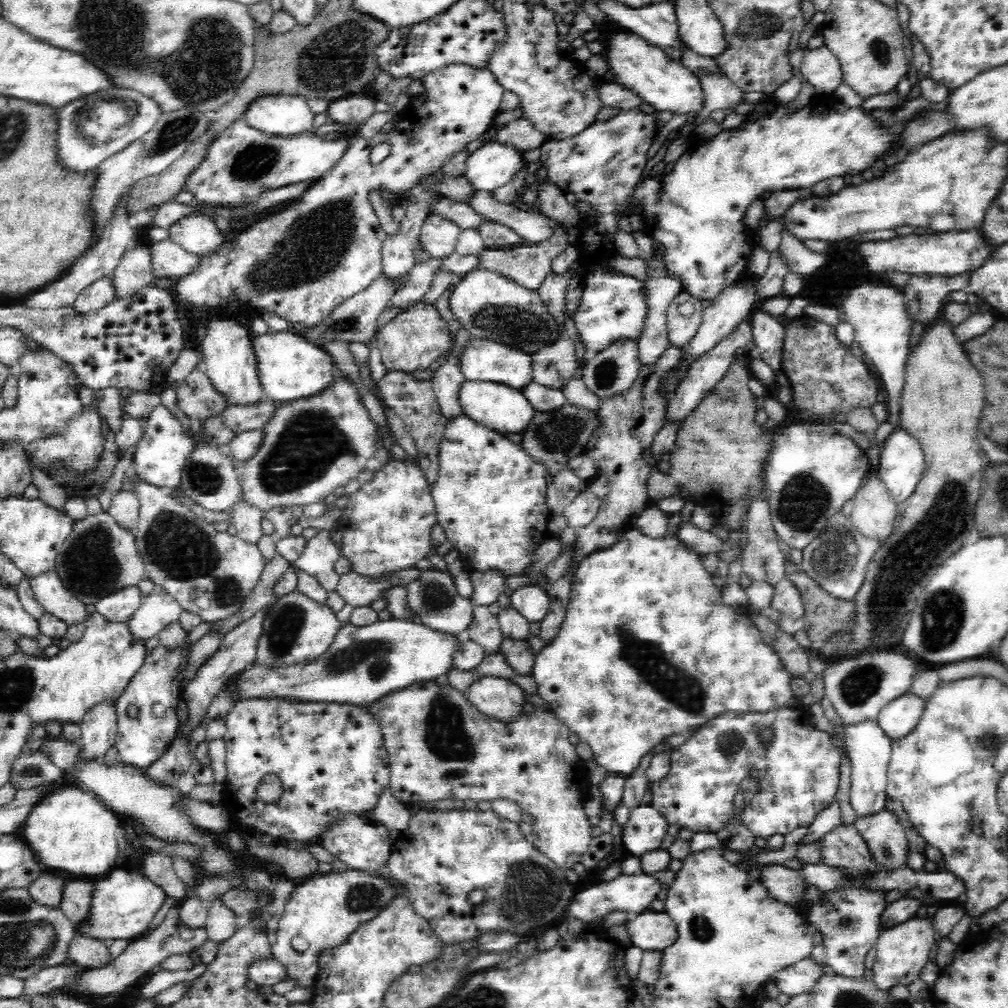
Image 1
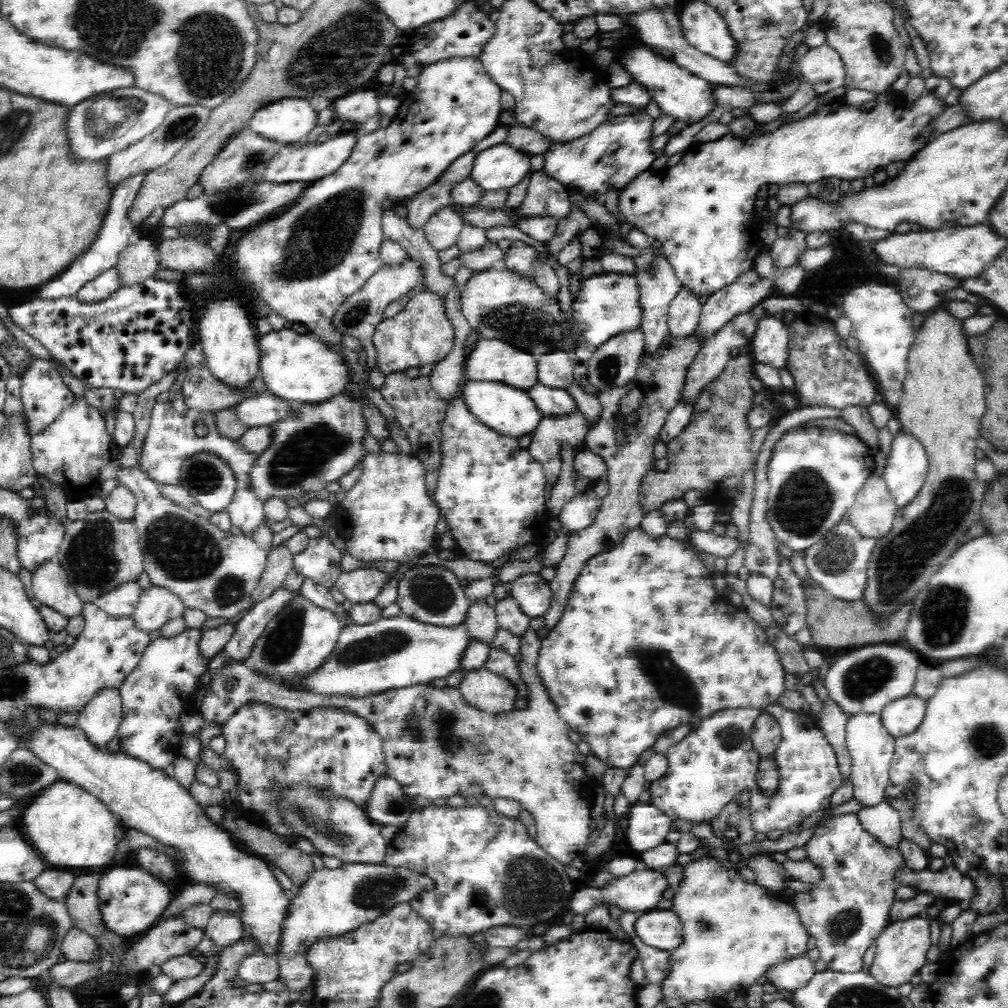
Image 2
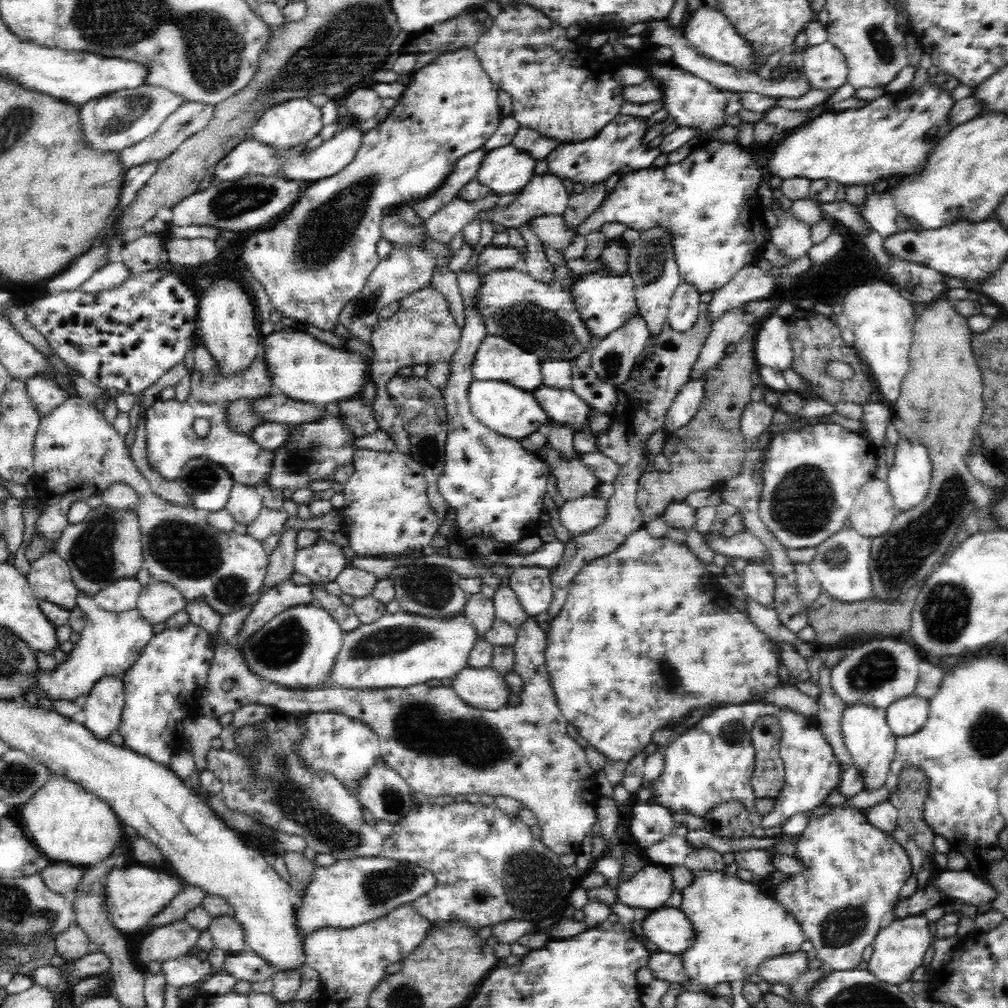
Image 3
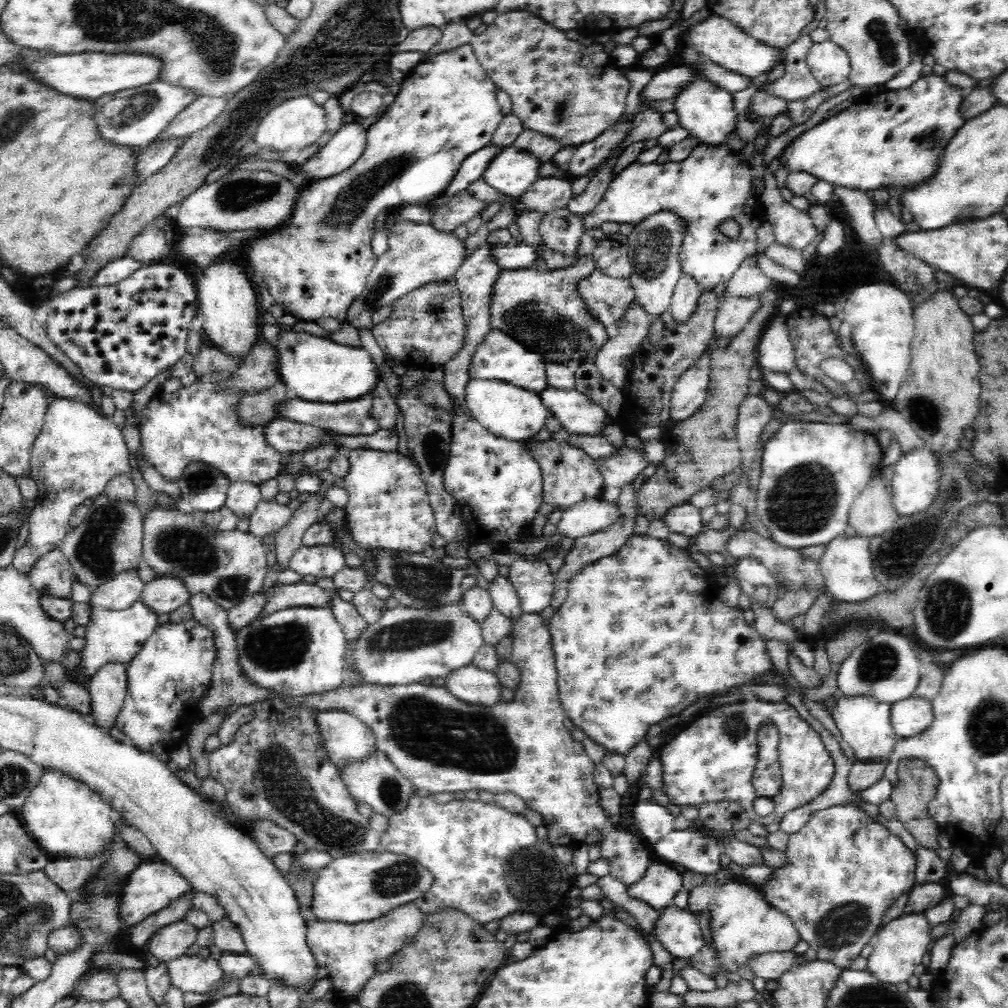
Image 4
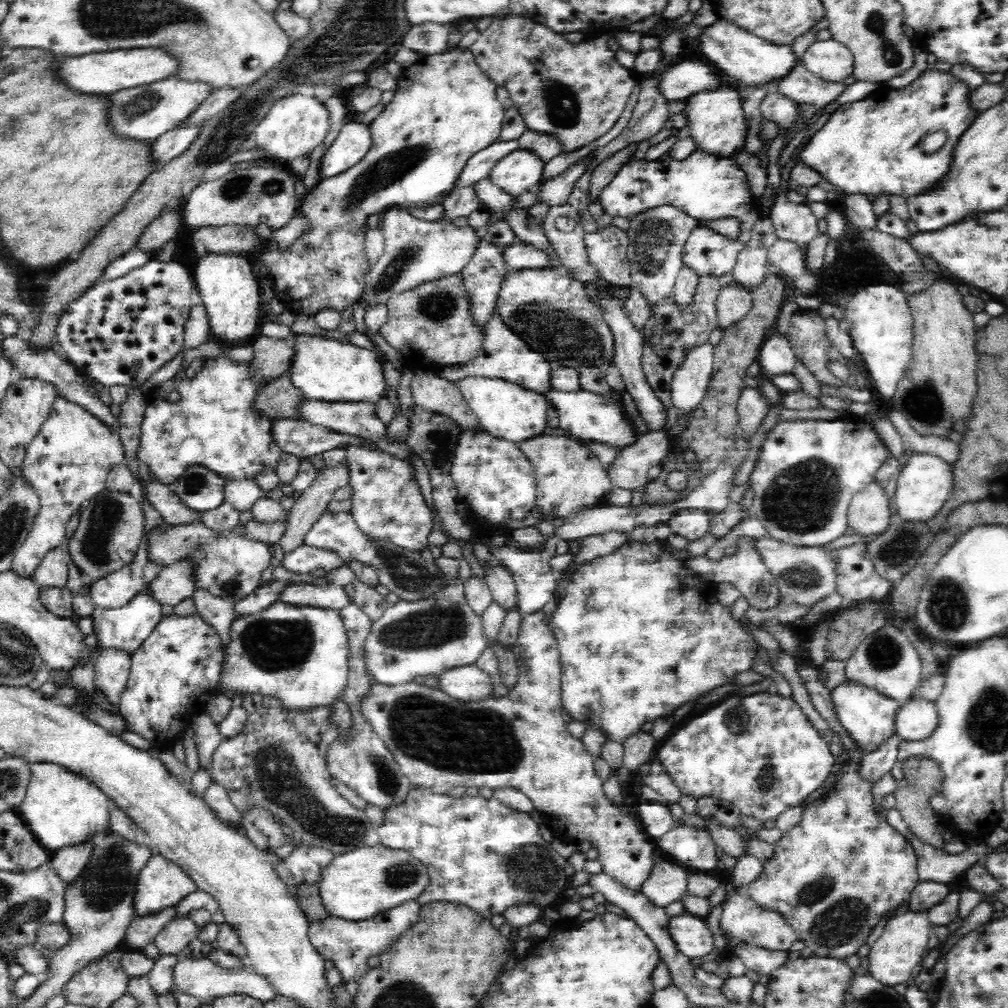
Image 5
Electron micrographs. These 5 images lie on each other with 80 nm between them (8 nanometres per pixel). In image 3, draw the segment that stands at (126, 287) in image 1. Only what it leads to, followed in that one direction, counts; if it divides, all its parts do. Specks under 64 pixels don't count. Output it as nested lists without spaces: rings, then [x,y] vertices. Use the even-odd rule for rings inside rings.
[[[158,234],[142,235],[136,241],[124,243],[121,248],[122,263],[128,269],[128,277],[142,274],[144,271],[156,269],[158,264],[163,260],[164,242]]]

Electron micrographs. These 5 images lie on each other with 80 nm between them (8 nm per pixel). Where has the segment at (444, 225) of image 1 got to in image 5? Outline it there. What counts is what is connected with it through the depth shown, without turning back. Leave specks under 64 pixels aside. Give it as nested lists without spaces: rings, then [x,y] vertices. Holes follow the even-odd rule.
[[[474,187],[458,188],[451,190],[449,195],[440,202],[443,208],[443,215],[440,221],[452,223],[456,218],[467,218],[474,211],[482,210],[482,204]]]

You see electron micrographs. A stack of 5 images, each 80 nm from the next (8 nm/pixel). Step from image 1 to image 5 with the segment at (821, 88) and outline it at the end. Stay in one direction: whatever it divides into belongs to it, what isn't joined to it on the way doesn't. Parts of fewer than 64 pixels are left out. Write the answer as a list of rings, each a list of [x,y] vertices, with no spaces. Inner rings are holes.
[[[835,39],[814,42],[804,49],[806,69],[826,82],[843,82],[853,74],[851,51]]]

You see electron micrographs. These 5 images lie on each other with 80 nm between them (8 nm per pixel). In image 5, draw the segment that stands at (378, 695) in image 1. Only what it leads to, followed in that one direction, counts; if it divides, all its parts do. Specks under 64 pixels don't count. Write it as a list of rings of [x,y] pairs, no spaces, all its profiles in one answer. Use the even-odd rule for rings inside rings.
[[[441,557],[436,560],[436,565],[442,573],[442,586],[434,594],[427,599],[399,599],[395,605],[386,607],[380,620],[371,625],[362,650],[371,681],[396,686],[412,682],[416,676],[440,676],[452,667],[474,665],[476,658],[490,645],[483,632],[481,617],[468,606],[464,585],[459,577],[460,560]]]

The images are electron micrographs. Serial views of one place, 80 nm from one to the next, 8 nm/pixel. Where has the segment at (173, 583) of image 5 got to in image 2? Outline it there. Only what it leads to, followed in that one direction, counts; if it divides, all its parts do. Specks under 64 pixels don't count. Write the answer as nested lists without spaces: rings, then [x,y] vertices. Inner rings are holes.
[[[152,585],[141,592],[132,619],[139,630],[150,635],[170,622],[170,619],[182,617],[184,609],[180,598],[170,590]]]

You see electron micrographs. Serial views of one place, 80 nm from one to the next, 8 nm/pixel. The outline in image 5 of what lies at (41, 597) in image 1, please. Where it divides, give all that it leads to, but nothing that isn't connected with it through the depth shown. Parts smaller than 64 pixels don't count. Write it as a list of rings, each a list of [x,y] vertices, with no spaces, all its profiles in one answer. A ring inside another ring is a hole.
[[[58,545],[58,548],[50,550],[31,577],[32,581],[38,585],[38,588],[56,588],[66,587],[68,582],[68,573],[70,560],[64,548],[64,545]]]

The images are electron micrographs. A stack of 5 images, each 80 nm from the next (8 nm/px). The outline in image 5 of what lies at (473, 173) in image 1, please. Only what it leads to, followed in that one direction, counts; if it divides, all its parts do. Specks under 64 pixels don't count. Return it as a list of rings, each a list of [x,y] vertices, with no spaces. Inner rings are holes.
[[[514,150],[511,154],[500,158],[488,177],[492,184],[499,186],[512,196],[520,196],[524,192],[533,191],[541,182],[544,163],[530,151]]]

